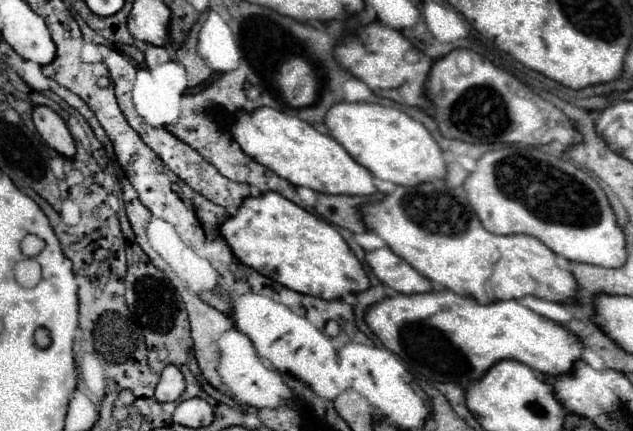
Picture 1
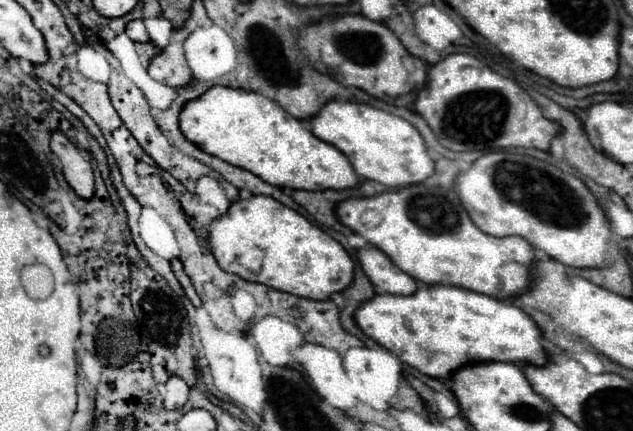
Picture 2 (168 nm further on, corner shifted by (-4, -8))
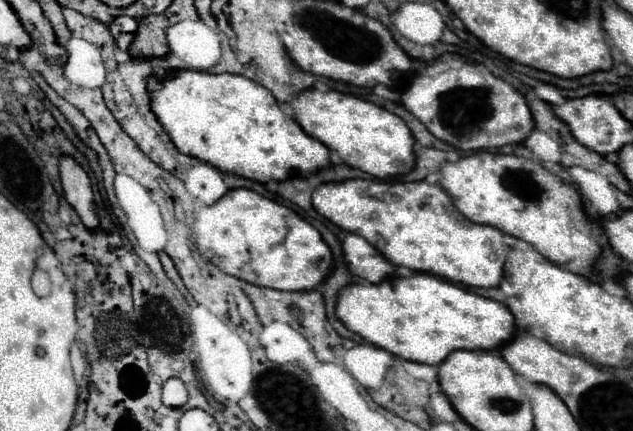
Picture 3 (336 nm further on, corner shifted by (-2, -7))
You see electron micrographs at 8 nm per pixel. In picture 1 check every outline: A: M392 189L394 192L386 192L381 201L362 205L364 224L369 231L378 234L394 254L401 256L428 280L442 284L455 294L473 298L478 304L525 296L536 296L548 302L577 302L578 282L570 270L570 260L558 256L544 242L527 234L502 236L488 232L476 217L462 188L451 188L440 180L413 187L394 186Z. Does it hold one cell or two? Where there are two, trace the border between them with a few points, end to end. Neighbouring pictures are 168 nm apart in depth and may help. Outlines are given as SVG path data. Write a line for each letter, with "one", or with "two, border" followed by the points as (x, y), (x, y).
A: one

